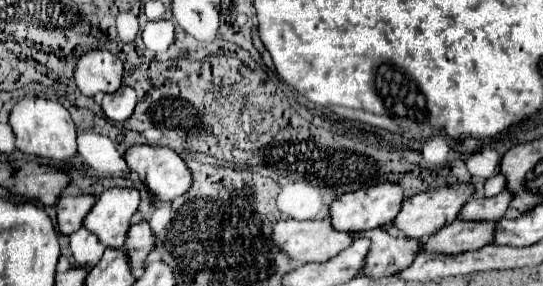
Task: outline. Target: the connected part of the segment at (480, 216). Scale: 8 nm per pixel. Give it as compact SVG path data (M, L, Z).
M504 189L502 193L498 193L492 199L474 197L460 209L460 217L464 221L466 219L468 221L500 221L504 217L510 201L512 201L512 193L508 189Z

